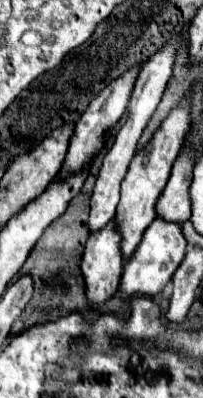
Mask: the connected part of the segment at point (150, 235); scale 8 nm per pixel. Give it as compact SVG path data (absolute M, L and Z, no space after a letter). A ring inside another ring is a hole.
M156 218L144 232L144 238L140 246L134 250L134 254L126 260L124 264L124 274L122 274L122 296L154 296L158 294L166 282L172 278L180 262L184 260L186 254L186 238L182 234L180 224L176 222L166 222L162 218Z

